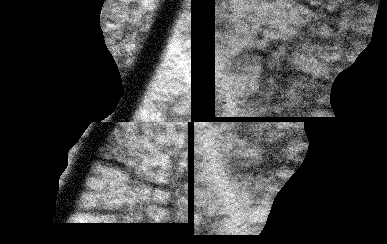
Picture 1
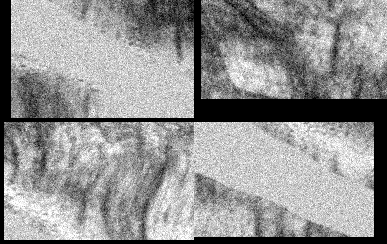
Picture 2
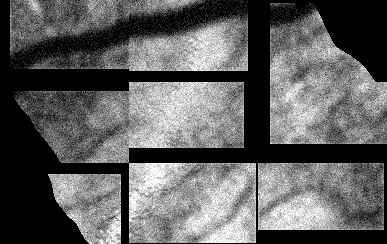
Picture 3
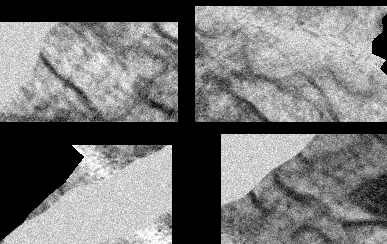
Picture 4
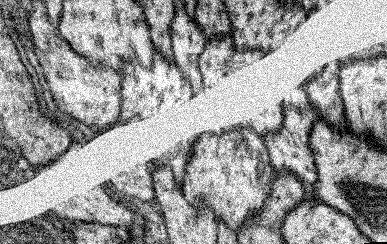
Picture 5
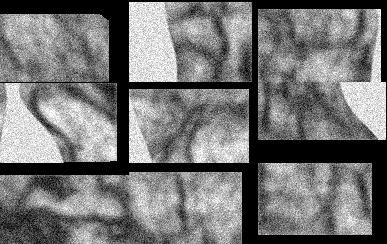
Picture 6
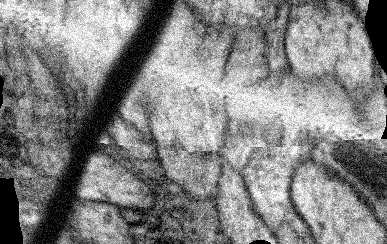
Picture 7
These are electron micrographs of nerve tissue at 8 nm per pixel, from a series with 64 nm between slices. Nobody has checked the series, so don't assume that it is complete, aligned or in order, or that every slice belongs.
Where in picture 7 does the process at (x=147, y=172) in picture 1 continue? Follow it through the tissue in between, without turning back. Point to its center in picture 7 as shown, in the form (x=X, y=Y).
(x=189, y=53)

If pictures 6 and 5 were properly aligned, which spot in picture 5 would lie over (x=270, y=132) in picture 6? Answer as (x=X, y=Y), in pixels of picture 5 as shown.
(x=176, y=50)

